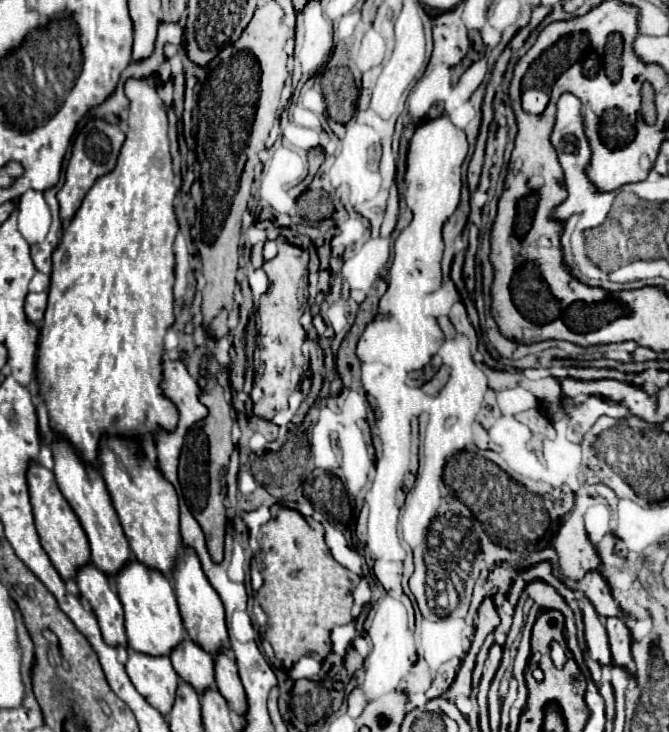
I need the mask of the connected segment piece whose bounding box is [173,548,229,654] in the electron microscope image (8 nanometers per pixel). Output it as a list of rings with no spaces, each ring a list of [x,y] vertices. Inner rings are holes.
[[[183,548],[179,560],[173,568],[173,578],[175,578],[175,594],[177,594],[177,602],[179,602],[179,610],[181,610],[181,618],[183,618],[187,636],[195,644],[201,644],[201,648],[205,648],[205,652],[209,652],[209,654],[223,652],[229,646],[223,602],[217,596],[217,592],[213,590],[213,586],[209,584],[209,580],[205,578],[205,574],[201,570],[201,562],[193,550]]]

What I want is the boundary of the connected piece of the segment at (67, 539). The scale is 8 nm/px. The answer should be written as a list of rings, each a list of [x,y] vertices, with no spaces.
[[[33,462],[29,466],[27,472],[27,484],[29,484],[29,494],[31,494],[31,506],[33,506],[33,514],[35,514],[35,526],[41,538],[41,546],[45,548],[45,552],[49,554],[53,566],[57,568],[57,572],[61,574],[63,580],[73,580],[77,576],[77,572],[91,562],[89,556],[89,542],[87,536],[79,524],[79,518],[75,516],[75,512],[71,510],[69,502],[63,498],[55,476],[51,470],[43,468],[41,464]]]

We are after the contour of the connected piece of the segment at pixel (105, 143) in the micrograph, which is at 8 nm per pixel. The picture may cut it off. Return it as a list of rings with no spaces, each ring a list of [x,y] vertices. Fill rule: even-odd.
[[[89,120],[77,132],[75,142],[73,142],[71,160],[67,164],[67,170],[65,170],[65,184],[57,192],[57,200],[61,204],[61,220],[63,220],[63,224],[67,224],[75,216],[75,212],[79,210],[81,200],[89,192],[89,188],[101,176],[109,174],[115,168],[123,142],[125,142],[125,130],[121,128],[119,120]]]

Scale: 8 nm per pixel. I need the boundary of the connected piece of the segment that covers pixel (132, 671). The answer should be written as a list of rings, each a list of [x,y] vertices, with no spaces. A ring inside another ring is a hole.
[[[131,652],[125,664],[127,674],[137,688],[137,692],[163,716],[173,708],[173,700],[177,694],[177,672],[171,666],[167,656],[147,656],[139,652]]]

